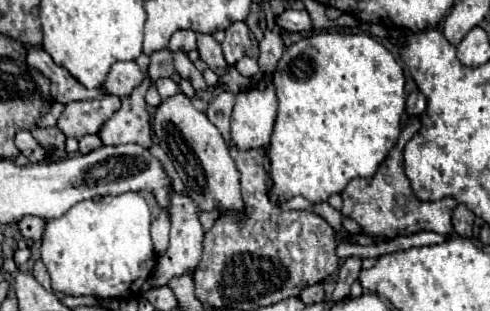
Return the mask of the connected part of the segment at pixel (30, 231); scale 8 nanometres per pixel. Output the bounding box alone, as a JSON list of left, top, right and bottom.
[19,216,45,240]

